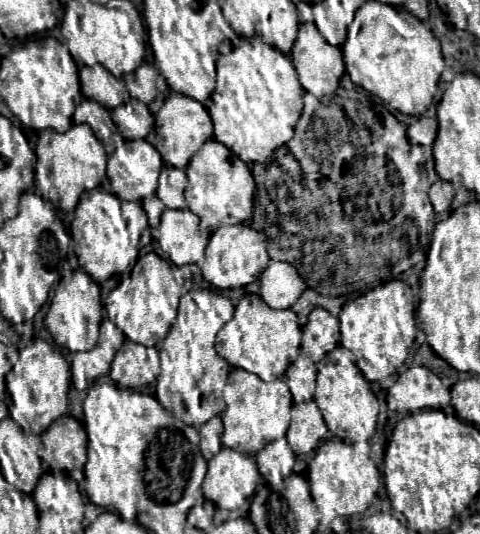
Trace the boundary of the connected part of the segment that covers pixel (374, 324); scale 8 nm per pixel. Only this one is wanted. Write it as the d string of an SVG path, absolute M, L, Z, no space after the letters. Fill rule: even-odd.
M389 281L381 287L375 287L349 301L339 311L341 345L355 353L357 367L367 381L379 381L387 377L397 365L405 361L417 331L414 312L411 288L403 281Z

